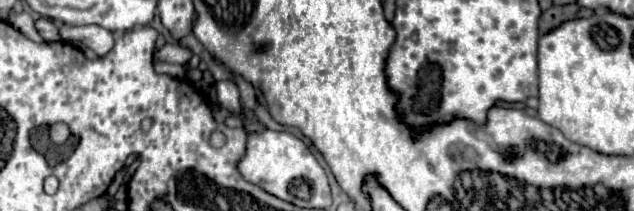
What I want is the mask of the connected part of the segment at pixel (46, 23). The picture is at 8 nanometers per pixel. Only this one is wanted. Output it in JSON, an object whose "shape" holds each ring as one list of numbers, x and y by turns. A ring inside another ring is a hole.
{"shape":[[38,19,36,21,36,29,38,29,38,33,42,35,44,41,58,41,60,39,56,23,50,21,50,19]]}

